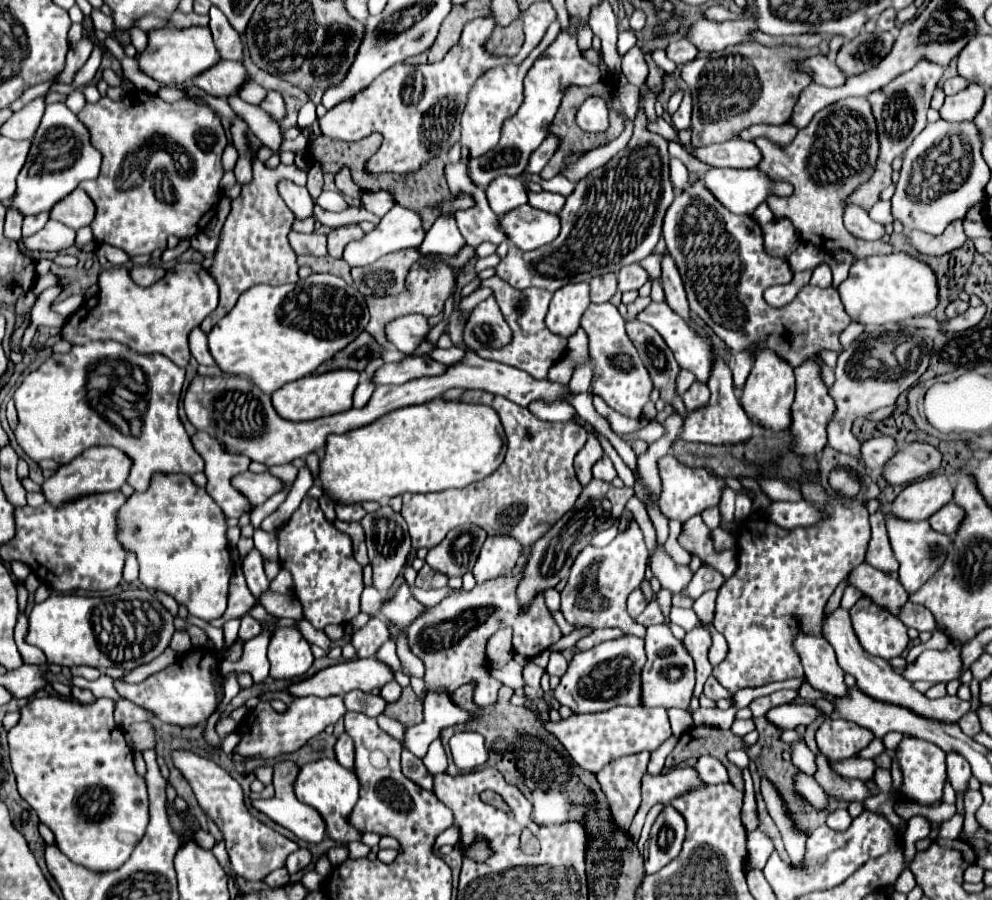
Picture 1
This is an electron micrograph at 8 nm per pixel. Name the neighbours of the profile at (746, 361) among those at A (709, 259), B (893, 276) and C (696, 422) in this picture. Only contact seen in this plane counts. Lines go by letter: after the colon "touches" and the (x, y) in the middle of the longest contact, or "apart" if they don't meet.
A: touches (744, 351)
B: apart
C: touches (732, 381)

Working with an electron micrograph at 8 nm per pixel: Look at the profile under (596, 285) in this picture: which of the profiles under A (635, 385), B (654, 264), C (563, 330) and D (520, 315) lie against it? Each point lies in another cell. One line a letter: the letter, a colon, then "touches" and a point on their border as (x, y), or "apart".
A: touches (599, 303)
B: apart
C: touches (589, 292)
D: apart

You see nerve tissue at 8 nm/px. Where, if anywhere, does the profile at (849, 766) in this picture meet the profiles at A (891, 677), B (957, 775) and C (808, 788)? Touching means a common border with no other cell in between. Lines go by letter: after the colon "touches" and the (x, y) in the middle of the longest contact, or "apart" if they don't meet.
A: apart
B: apart
C: apart

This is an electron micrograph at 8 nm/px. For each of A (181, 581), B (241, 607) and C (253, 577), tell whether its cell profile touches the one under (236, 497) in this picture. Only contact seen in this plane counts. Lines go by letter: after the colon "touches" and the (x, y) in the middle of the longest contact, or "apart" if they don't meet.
A: touches (215, 502)
B: apart
C: apart

